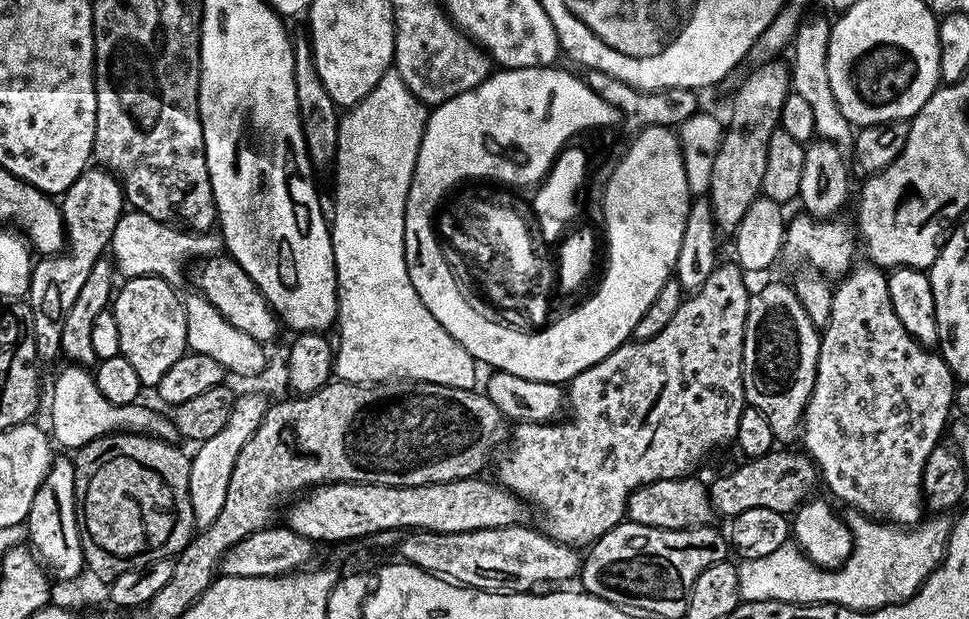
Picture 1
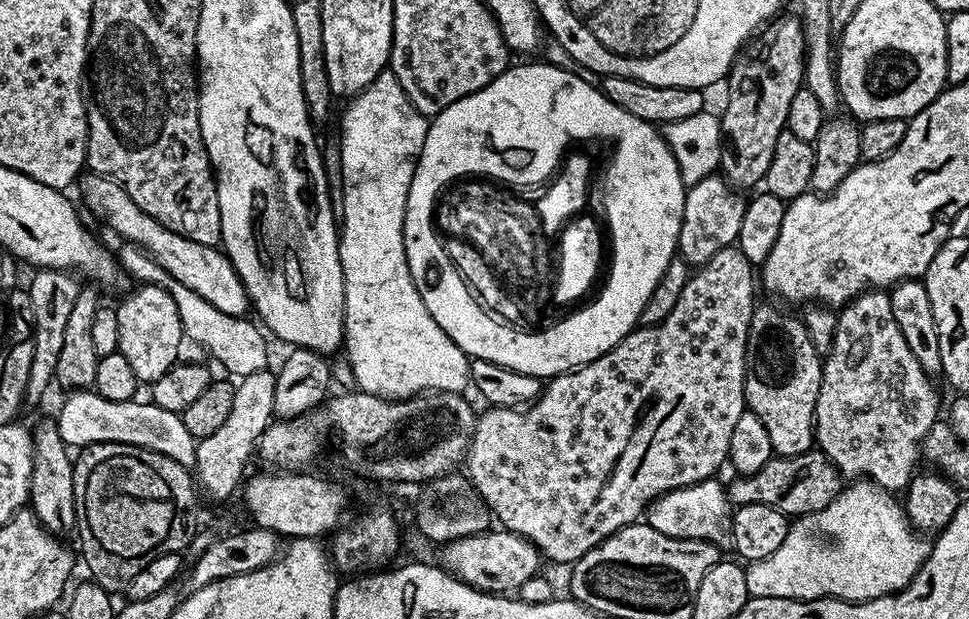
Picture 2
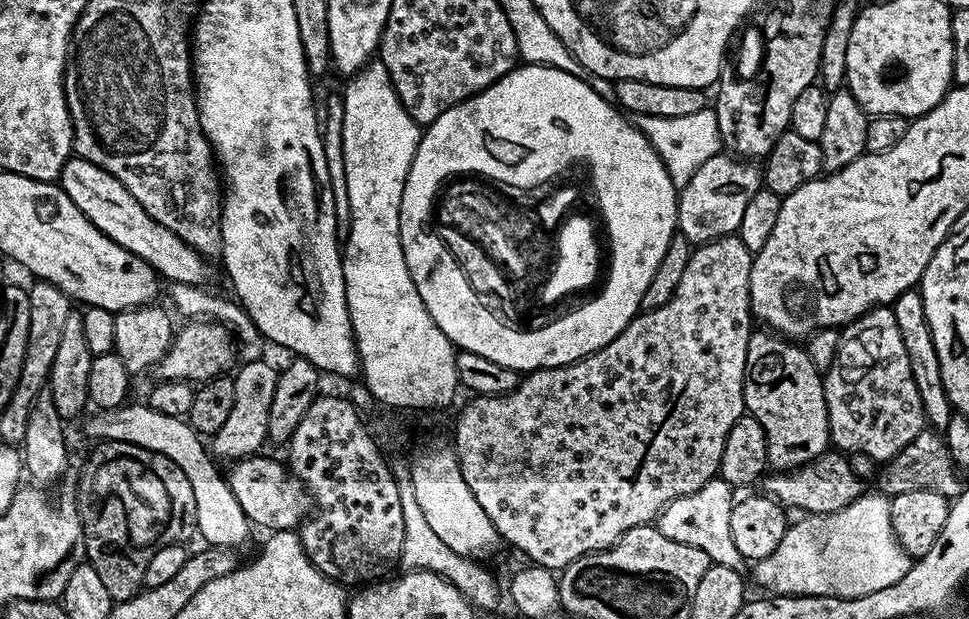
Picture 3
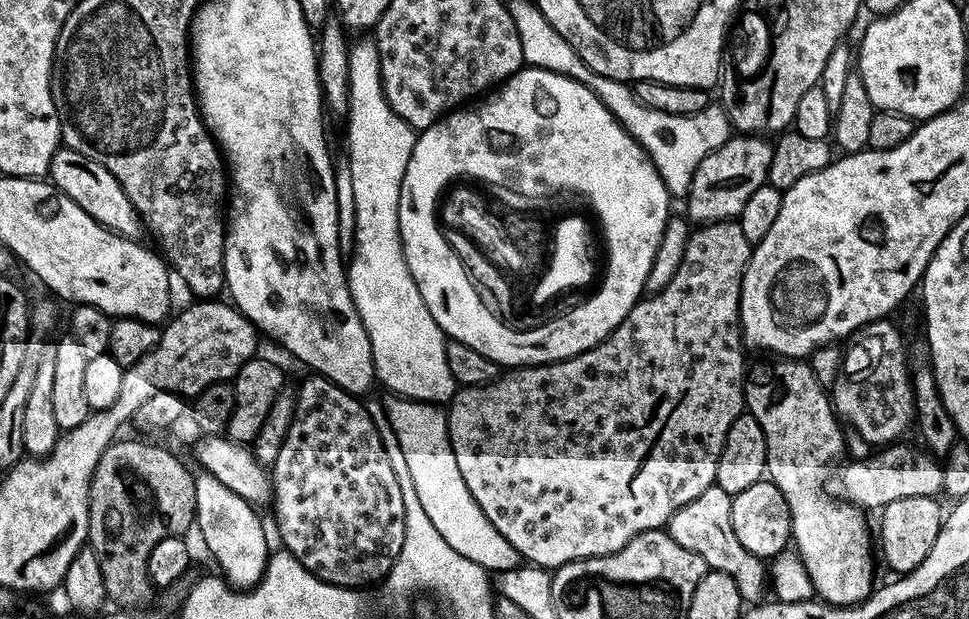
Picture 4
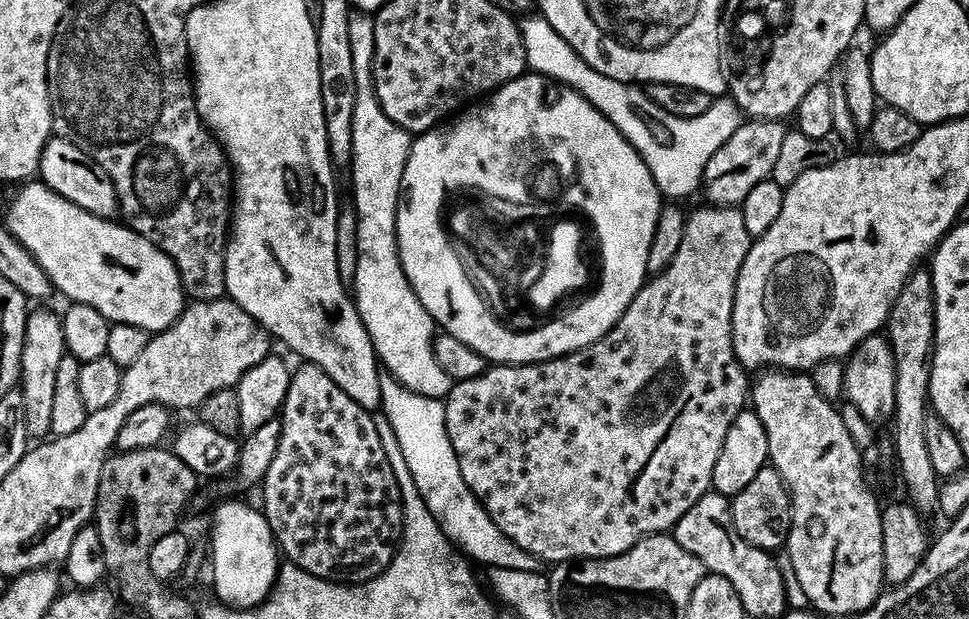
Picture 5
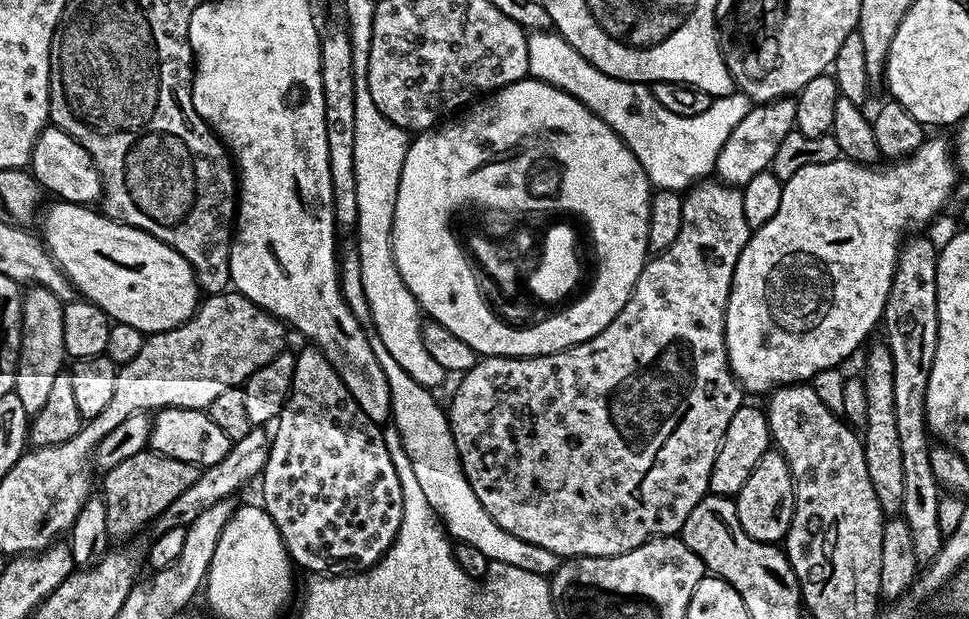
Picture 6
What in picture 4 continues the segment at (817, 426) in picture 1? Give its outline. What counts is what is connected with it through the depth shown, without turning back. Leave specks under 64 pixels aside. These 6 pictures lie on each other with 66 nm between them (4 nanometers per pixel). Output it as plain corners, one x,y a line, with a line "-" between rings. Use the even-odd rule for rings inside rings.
891,319
870,322
853,332
843,349
836,381
830,387
832,407
849,429
857,431
873,446
891,446
914,424
916,404
912,400
910,360
904,357
904,340

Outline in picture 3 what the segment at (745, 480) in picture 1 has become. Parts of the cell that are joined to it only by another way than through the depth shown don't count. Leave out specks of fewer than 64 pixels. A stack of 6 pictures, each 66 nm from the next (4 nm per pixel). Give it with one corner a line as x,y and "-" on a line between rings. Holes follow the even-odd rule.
829,450
818,458
814,458
801,468
793,468
786,472
773,471
762,480
763,491
773,500
783,504
785,509
797,508
803,514
825,516
828,512
842,510
855,500
862,492
862,480
850,470
847,455
836,450

